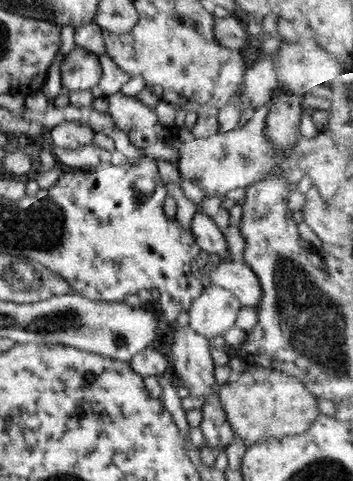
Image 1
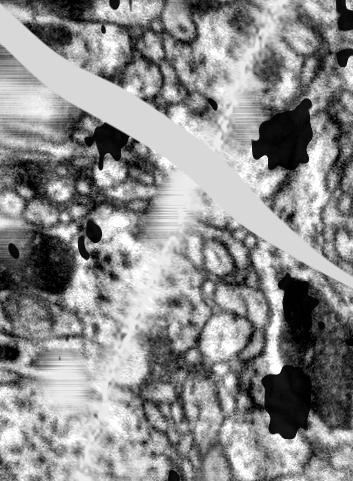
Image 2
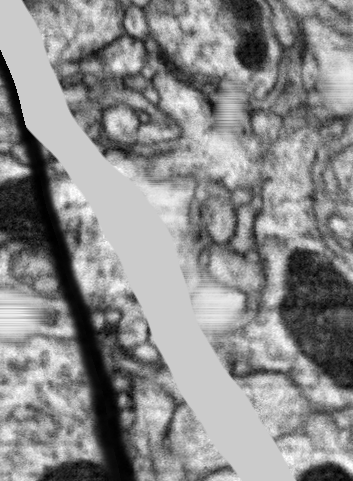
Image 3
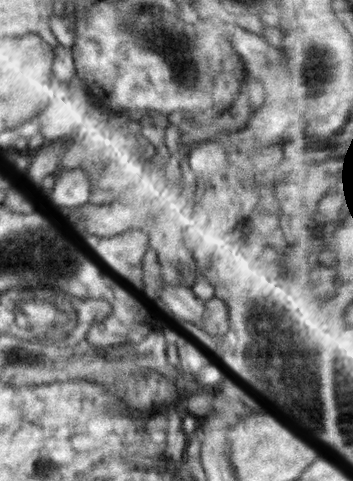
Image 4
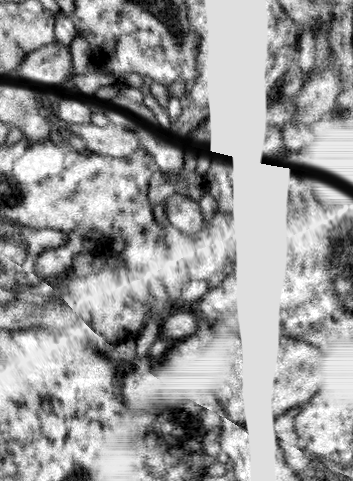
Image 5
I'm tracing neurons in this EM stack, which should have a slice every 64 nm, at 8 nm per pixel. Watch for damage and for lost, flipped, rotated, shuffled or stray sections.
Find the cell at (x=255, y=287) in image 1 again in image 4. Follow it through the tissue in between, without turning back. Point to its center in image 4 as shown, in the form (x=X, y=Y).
(x=183, y=302)

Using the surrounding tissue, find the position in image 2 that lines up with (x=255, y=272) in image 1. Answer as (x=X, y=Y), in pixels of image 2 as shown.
(x=272, y=300)

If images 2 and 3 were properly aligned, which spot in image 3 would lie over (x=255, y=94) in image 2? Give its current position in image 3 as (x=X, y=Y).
(x=241, y=83)

